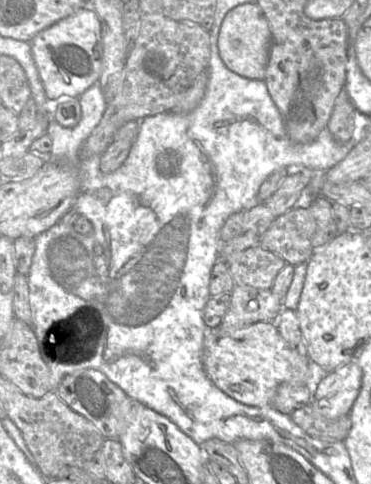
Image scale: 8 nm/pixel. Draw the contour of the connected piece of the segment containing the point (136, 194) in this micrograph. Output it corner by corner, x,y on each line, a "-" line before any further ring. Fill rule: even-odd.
221,25
216,35
210,35
211,51
207,67
208,83
205,95
199,105
191,112
178,114
165,112
149,116
141,121
140,130
130,153
122,165
113,173
104,174
100,170
100,156
85,156
80,153
83,142
100,122
107,102
99,82
94,83
79,97
81,119
74,127
63,127
51,118
47,134
52,139
52,150
47,157
49,163
65,163
77,172
79,178
79,192
73,208
79,215
85,216
93,225
90,234
76,232
72,225
56,223
40,235
36,236
35,252
28,273
30,305
32,309
31,325
35,331
40,353
50,369
51,391
55,391
63,377
69,373
82,369
95,369
104,373
112,382
120,387
132,400
136,400
165,415
174,422
185,434
199,445
211,438
235,444
240,440
271,440
274,442
291,442
294,437
282,425
276,425
273,417
266,417
270,413
270,406
248,406
231,398
208,378
203,366
204,340
208,331
204,322
204,309
211,297
209,285
213,266
219,259
221,248
220,230
227,218
237,212
246,212
258,204
257,195
261,184
279,169
311,169
328,171
341,162
355,146
355,140
339,142
333,138
327,127
317,138
309,143
296,143
286,133
282,117
274,104
264,80
251,80
230,71
223,63
218,48
218,39

